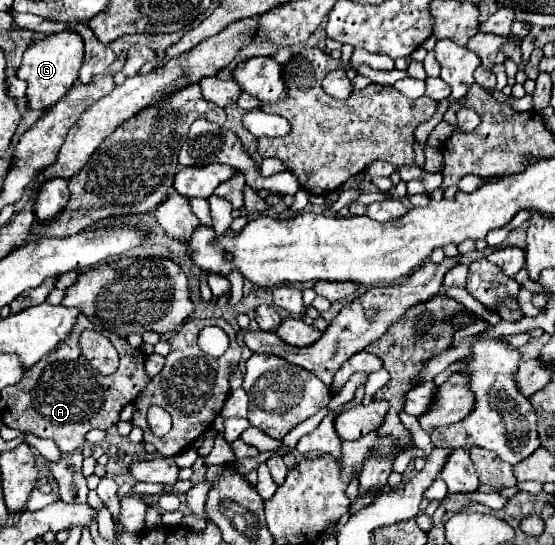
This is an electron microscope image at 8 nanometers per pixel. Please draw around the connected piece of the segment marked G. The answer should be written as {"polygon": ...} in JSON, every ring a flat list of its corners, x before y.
{"polygon":[[65,29,61,33,49,35,39,39,27,47,23,53,23,63,17,69,17,77,27,81,27,99,31,109,49,109,55,105,67,91,71,89,73,81,79,77,79,69,83,65,83,39,77,31]]}

